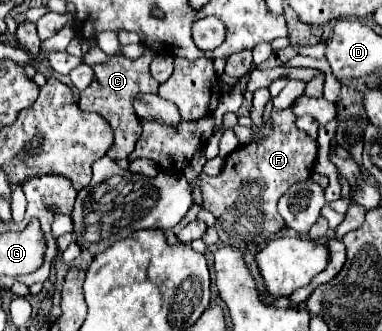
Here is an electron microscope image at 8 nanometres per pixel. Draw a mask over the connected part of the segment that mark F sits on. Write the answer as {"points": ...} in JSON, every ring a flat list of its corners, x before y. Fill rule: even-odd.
{"points":[[291,108,271,110,269,120,273,126,271,134,257,144,247,144,231,152,225,158,219,176,205,176,195,172,191,166,187,166,183,172,191,184,201,188,203,208,215,214,215,228,219,232,221,244,239,250,245,250,247,244,263,244,285,228,285,222,277,211,277,201,293,183,309,177,317,158,317,142,295,126,297,116],[259,212,263,214,263,230]]}

